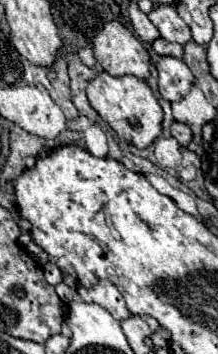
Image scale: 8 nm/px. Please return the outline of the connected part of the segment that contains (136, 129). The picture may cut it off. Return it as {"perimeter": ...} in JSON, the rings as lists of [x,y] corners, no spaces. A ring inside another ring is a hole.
{"perimeter":[[[99,72],[87,86],[87,98],[93,110],[97,110],[97,114],[125,142],[137,148],[147,148],[149,144],[153,144],[157,136],[161,136],[163,110],[157,102],[157,96],[153,94],[153,90],[147,86],[145,80],[137,76],[111,76],[107,72]]]}

